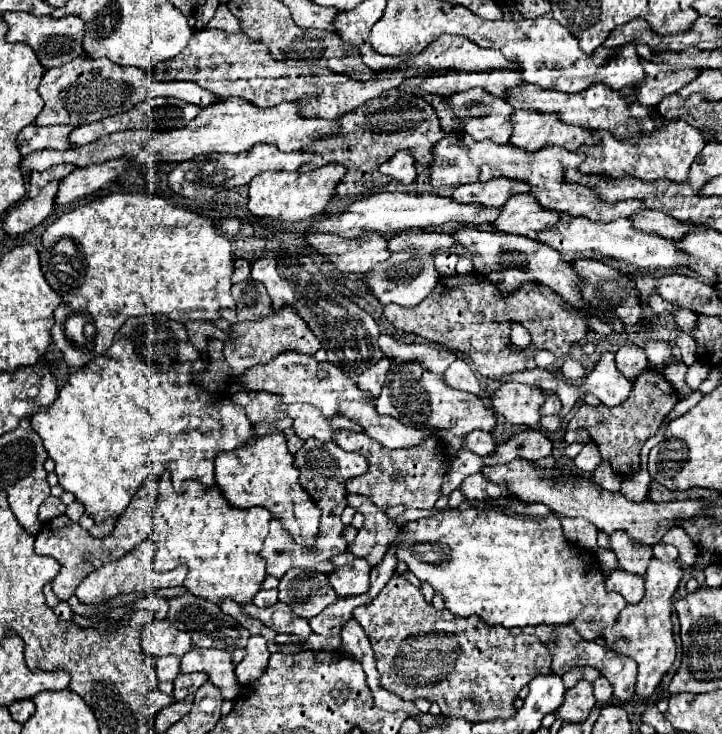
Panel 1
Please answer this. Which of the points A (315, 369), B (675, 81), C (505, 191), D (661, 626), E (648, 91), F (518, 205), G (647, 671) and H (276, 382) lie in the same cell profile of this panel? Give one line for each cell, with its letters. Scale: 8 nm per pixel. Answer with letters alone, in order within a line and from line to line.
A H
B E
C
D G
F

